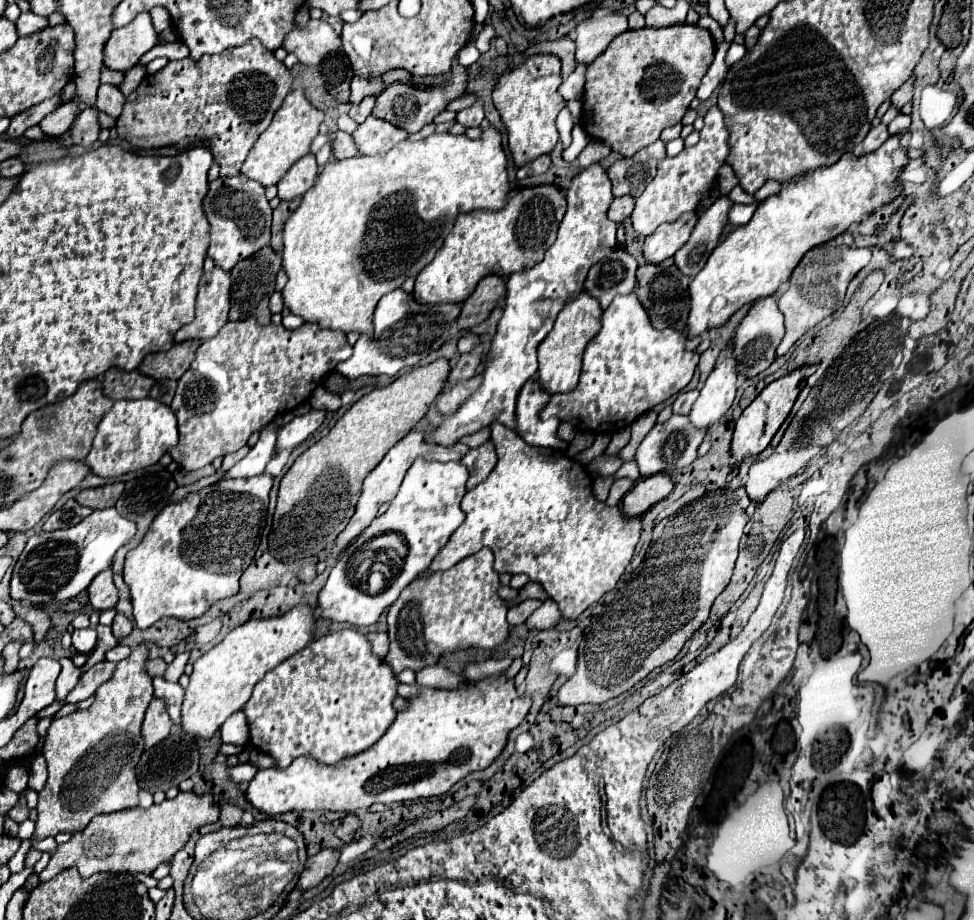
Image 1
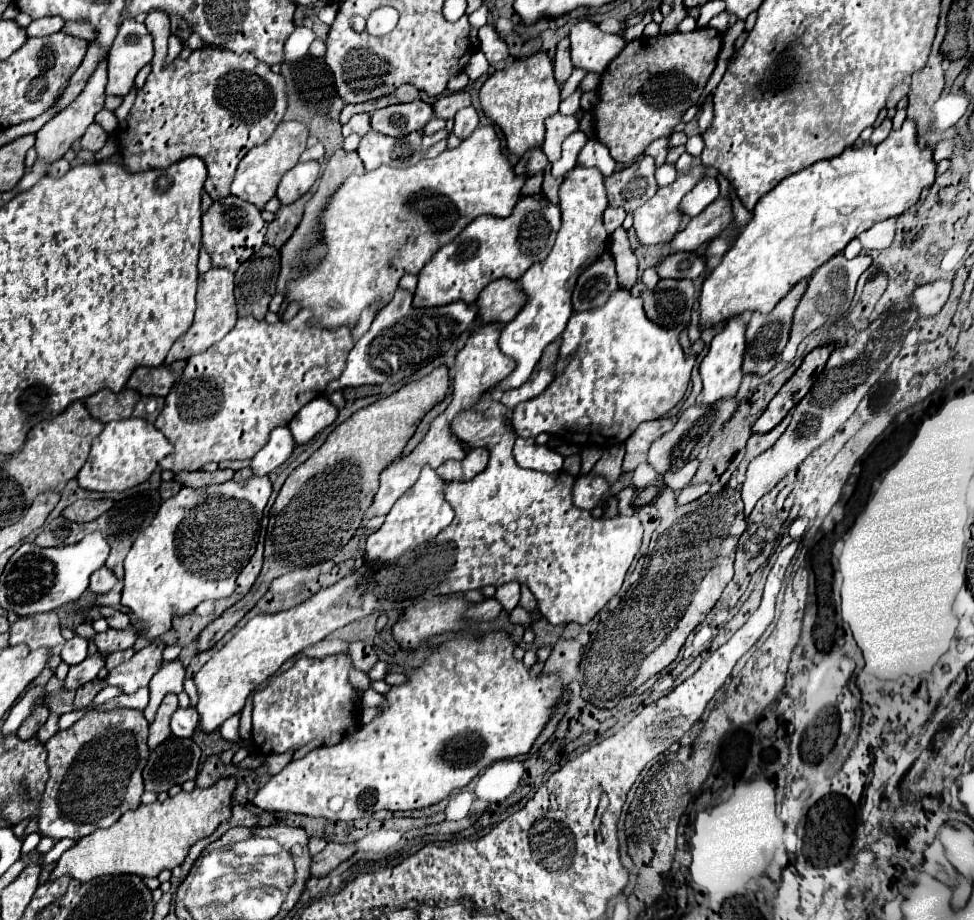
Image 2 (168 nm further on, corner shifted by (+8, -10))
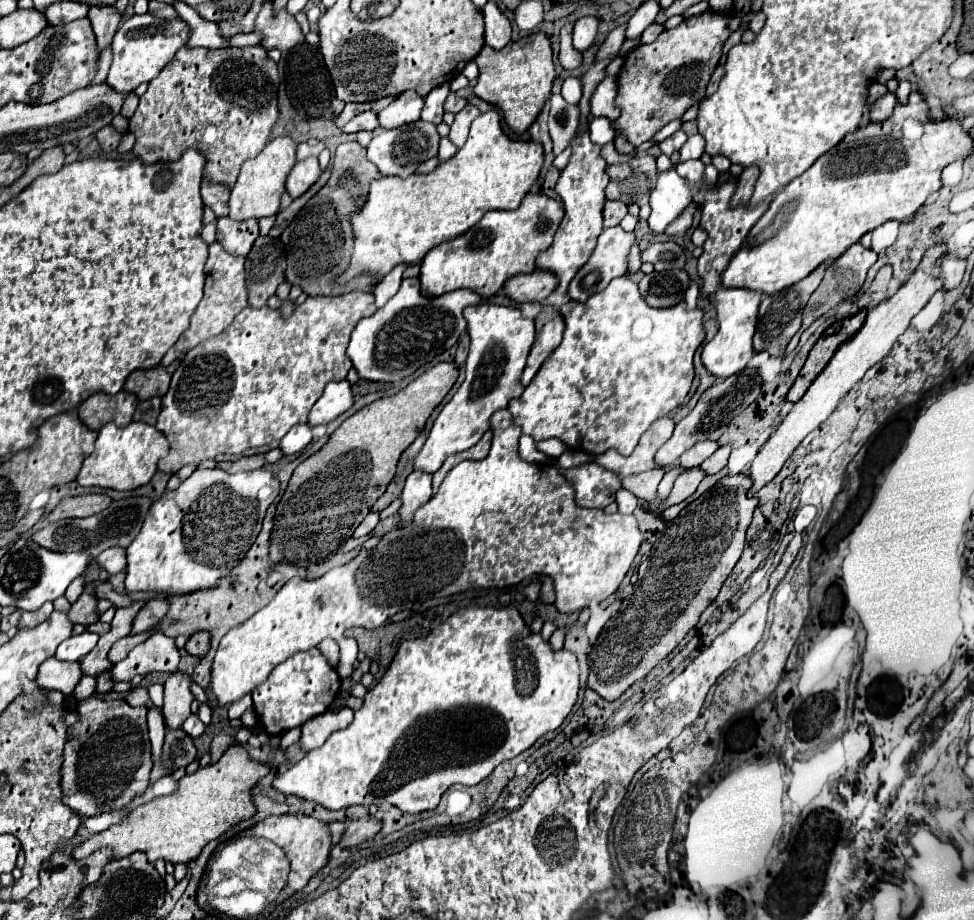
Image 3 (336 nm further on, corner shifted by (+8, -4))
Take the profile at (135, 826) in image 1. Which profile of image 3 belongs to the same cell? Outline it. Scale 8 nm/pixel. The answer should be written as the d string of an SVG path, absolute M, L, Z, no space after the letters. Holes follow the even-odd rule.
M233 745L217 763L197 769L193 775L185 775L177 793L167 797L155 797L139 805L123 823L89 837L81 847L73 851L73 857L89 857L99 847L109 845L115 859L127 857L135 851L143 851L147 853L147 859L151 859L151 863L155 863L157 859L165 859L171 863L189 863L201 855L203 847L209 841L221 837L233 825L251 819L257 813L251 789L267 773L267 763L253 761L245 747Z

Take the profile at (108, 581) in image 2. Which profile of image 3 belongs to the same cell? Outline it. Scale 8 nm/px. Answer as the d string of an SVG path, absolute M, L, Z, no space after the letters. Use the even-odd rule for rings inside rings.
M109 547L109 549L105 549L105 551L97 557L97 561L99 561L99 565L101 565L103 569L107 569L111 575L115 575L115 573L123 571L125 565L127 565L125 549L123 549L123 547Z

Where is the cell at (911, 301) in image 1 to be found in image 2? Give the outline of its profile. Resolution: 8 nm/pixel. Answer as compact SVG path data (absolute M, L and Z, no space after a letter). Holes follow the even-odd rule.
M935 281L921 285L911 295L911 305L919 317L933 317L945 305L951 293L951 281Z

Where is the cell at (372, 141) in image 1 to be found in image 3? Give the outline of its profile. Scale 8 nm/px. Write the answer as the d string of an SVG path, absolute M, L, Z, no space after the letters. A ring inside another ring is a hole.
M415 121L411 125L403 125L399 129L381 129L377 131L377 135L373 137L373 141L367 147L367 159L381 171L381 175L395 175L395 177L409 177L417 171L419 163L437 157L437 149L439 149L439 133L435 129L433 123L427 121Z

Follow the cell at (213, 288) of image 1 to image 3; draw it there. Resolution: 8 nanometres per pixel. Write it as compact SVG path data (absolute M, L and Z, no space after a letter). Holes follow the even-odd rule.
M217 241L209 245L209 259L207 259L207 265L205 265L205 295L201 299L201 303L197 305L197 311L193 313L193 319L191 319L191 327L179 337L179 341L165 353L161 365L167 367L171 365L175 359L181 359L185 357L187 351L191 351L193 347L197 347L199 343L207 341L209 337L215 337L219 335L221 331L225 331L235 315L247 307L247 287L245 287L245 257L235 257L235 255L229 255Z

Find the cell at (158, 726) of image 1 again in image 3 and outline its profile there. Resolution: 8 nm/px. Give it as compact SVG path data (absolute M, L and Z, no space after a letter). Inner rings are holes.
M173 673L165 681L165 703L163 703L163 717L165 725L171 729L177 729L183 725L183 721L191 715L191 703L193 703L193 693L191 693L191 675L185 673Z

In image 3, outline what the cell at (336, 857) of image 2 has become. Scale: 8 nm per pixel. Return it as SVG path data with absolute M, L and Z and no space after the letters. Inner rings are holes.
M371 817L371 819L359 819L359 821L351 821L347 831L343 833L341 843L345 845L345 849L351 849L363 841L367 841L369 837L375 837L379 833L383 825L381 817Z

